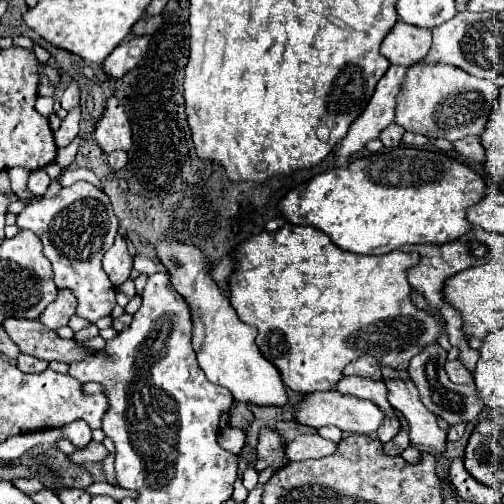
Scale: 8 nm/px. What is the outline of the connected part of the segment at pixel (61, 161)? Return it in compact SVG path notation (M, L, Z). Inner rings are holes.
M77 136L67 148L59 148L59 152L57 152L57 160L55 160L55 162L57 162L61 168L67 168L67 166L75 160L75 154L77 154L79 146L81 146L81 138Z

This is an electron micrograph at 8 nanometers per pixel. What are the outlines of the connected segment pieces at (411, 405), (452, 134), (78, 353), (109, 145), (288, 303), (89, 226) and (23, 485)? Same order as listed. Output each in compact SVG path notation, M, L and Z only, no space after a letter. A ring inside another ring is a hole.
M383 378L387 386L389 404L403 414L409 424L409 438L413 444L429 444L439 456L445 450L447 434L439 428L437 418L419 402L419 392L415 384L407 378Z
M415 64L407 70L395 106L395 124L427 138L459 140L479 136L491 110L495 110L497 86L491 80L479 80L461 68L447 64Z
M5 318L3 328L23 354L31 354L45 362L59 360L59 362L71 364L71 362L83 358L83 354L93 352L93 350L77 346L73 340L59 338L53 330L43 326L39 320Z
M109 98L103 118L97 122L97 128L93 132L97 144L103 152L115 152L115 150L129 150L131 148L131 126L129 118L119 104L117 98Z
M285 224L281 226L279 230L275 232L259 232L251 238L247 238L245 242L241 242L235 250L233 250L233 258L235 258L235 270L233 274L229 276L229 302L231 306L235 308L237 316L241 322L249 324L249 326L255 326L257 328L257 338L255 338L255 344L257 348L261 350L261 354L279 370L281 374L281 380L287 388L295 390L295 392L317 392L317 390L331 390L335 388L335 384L343 378L343 368L363 356L363 354L371 354L373 358L377 358L379 364L383 366L391 366L395 370L407 370L407 360L411 360L423 346L431 344L437 340L437 334L439 330L445 330L445 324L439 324L437 320L433 320L429 314L425 314L423 310L415 308L411 298L409 298L409 292L411 292L411 286L405 278L405 270L409 266L417 266L419 264L419 254L417 252L405 253L401 250L395 250L391 254L383 254L383 256L359 256L359 254L353 254L353 252L345 252L341 248L337 248L321 230L315 230L311 226L295 226L295 224Z
M11 168L9 178L19 200L27 200L27 206L17 214L17 226L39 236L43 254L53 264L57 288L69 288L77 296L77 316L89 322L109 316L115 306L115 288L101 268L101 258L111 248L119 226L109 196L89 182L75 182L69 188L61 188L55 198L39 198L27 190L27 170Z
M13 478L11 484L13 484L15 488L19 488L21 492L25 492L25 494L33 494L33 492L45 488L37 478Z

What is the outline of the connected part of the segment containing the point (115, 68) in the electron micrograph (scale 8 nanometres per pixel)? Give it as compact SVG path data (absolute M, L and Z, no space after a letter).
M127 36L105 60L103 60L103 72L109 78L121 78L127 70L135 68L139 58L143 58L143 52L147 52L149 36Z

